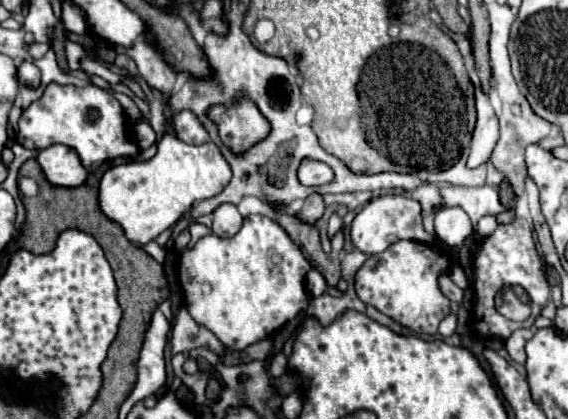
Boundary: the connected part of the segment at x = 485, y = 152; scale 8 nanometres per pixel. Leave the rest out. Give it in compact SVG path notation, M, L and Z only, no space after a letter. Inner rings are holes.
M481 86L475 88L475 100L477 100L477 126L471 140L471 154L467 166L475 168L491 158L491 152L499 138L499 118L495 116L491 96L481 90Z

